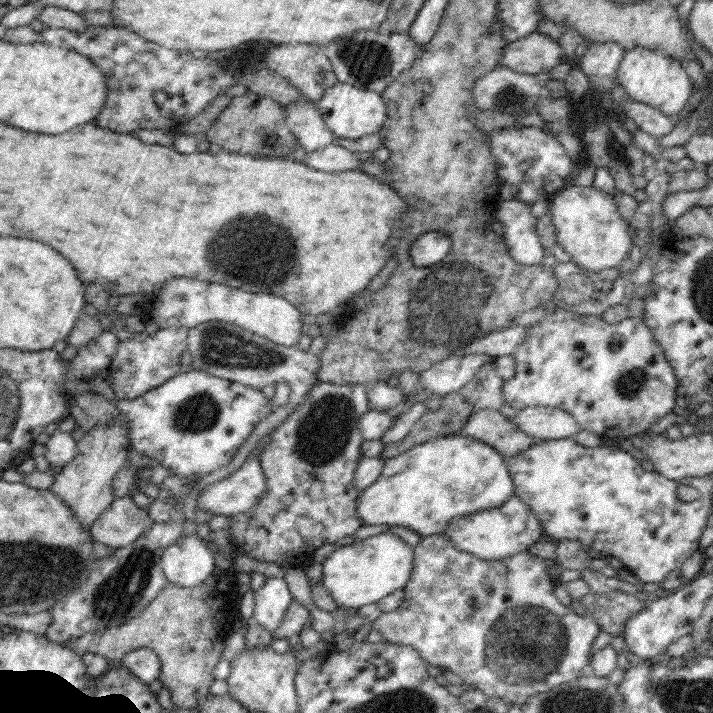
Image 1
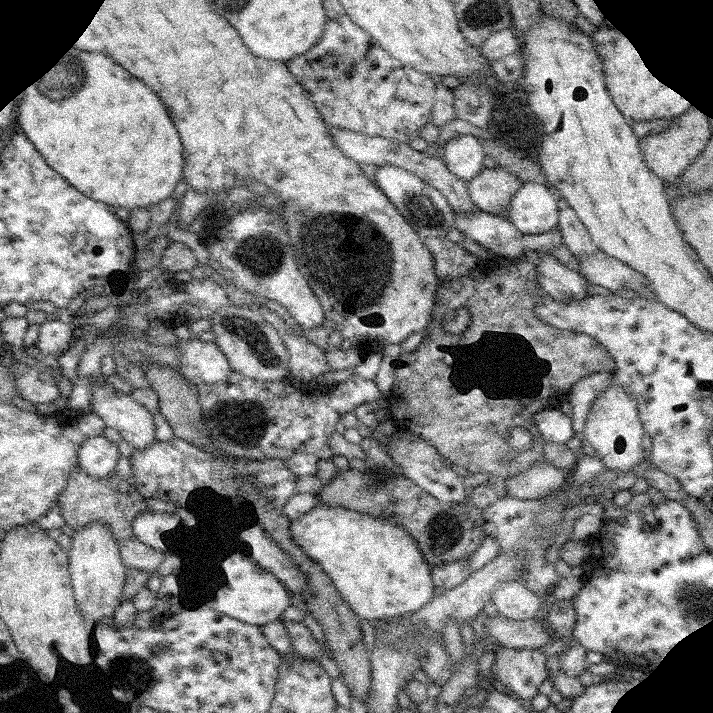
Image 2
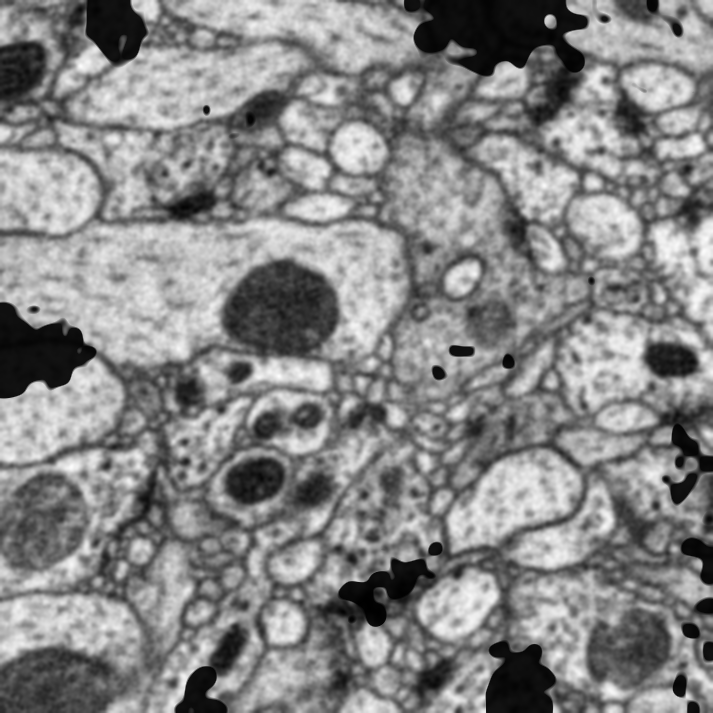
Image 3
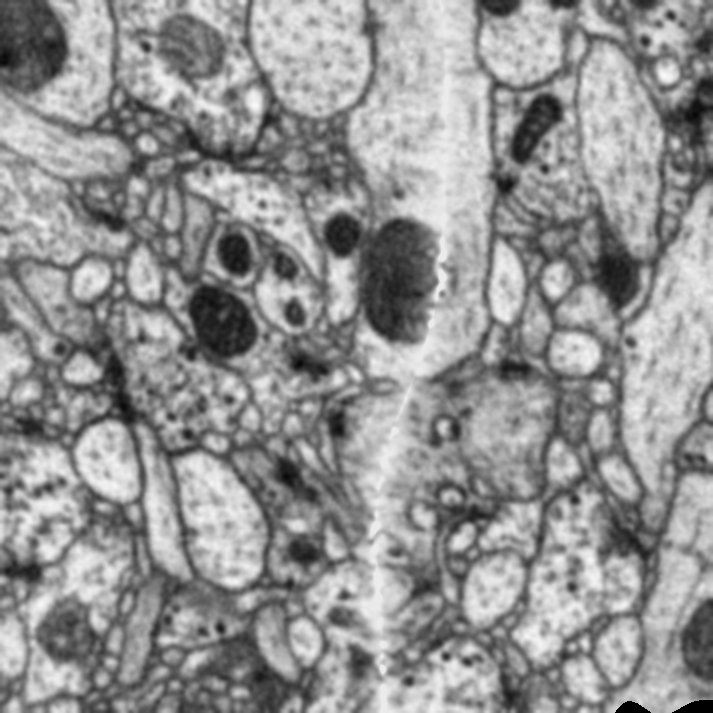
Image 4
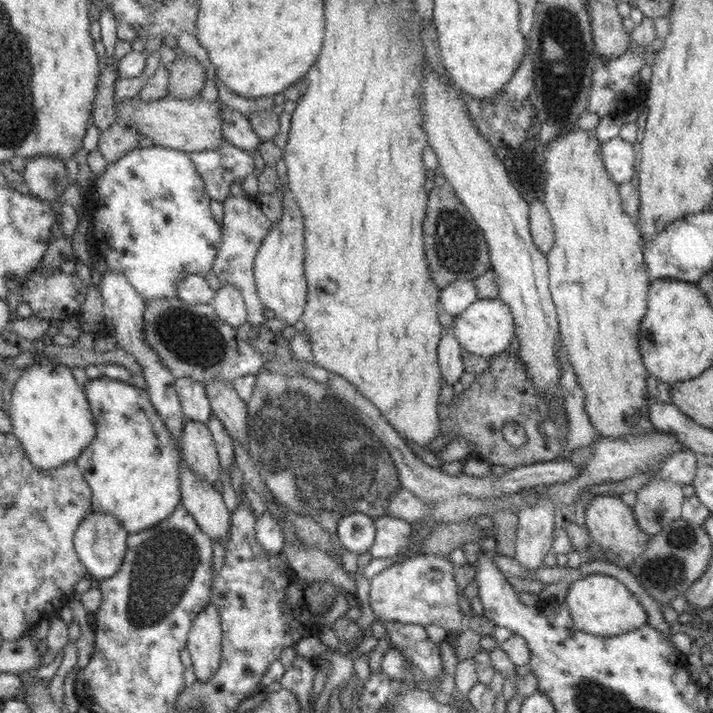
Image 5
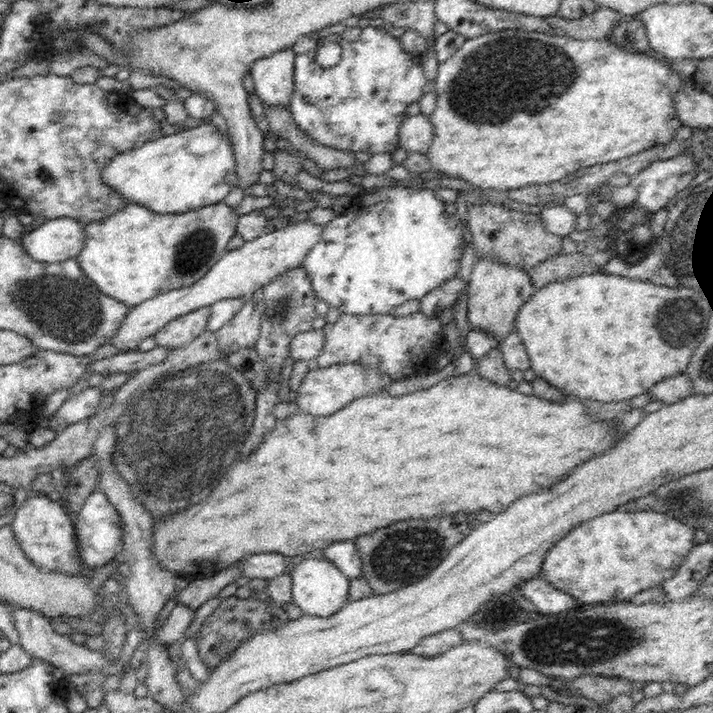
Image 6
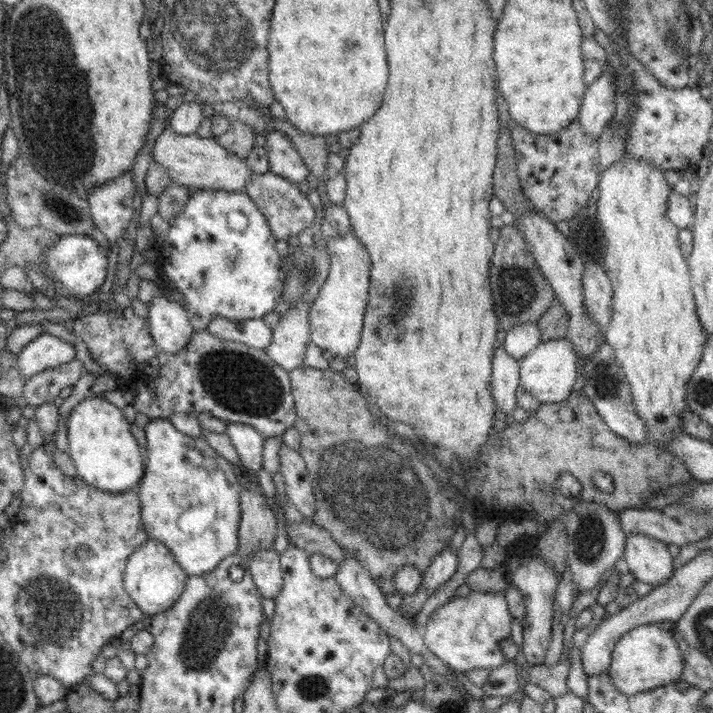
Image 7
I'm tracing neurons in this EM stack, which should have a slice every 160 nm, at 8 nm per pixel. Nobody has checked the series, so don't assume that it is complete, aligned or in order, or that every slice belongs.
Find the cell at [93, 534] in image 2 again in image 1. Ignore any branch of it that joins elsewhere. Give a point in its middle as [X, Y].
[262, 681]

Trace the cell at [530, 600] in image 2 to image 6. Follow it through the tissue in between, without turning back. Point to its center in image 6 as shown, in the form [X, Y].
[235, 275]

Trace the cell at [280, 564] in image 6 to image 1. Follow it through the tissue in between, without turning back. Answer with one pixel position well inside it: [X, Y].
[335, 158]

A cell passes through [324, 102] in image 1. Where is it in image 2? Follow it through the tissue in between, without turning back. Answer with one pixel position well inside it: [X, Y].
[533, 210]

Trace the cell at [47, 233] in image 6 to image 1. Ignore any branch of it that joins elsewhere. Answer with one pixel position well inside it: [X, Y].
[498, 534]

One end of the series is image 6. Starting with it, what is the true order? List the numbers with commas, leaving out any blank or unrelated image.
6, 5, 7, 1, 3, 4, 2

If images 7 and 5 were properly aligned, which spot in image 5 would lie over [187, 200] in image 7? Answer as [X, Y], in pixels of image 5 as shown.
[128, 157]

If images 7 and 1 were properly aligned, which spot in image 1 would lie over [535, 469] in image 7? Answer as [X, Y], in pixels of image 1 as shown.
[447, 144]

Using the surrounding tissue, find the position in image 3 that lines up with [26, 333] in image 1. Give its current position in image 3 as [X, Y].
[79, 435]

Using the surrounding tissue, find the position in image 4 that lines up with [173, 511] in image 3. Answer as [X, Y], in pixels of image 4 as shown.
[200, 177]

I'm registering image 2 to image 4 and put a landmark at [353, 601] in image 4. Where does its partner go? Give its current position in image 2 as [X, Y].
[512, 540]

